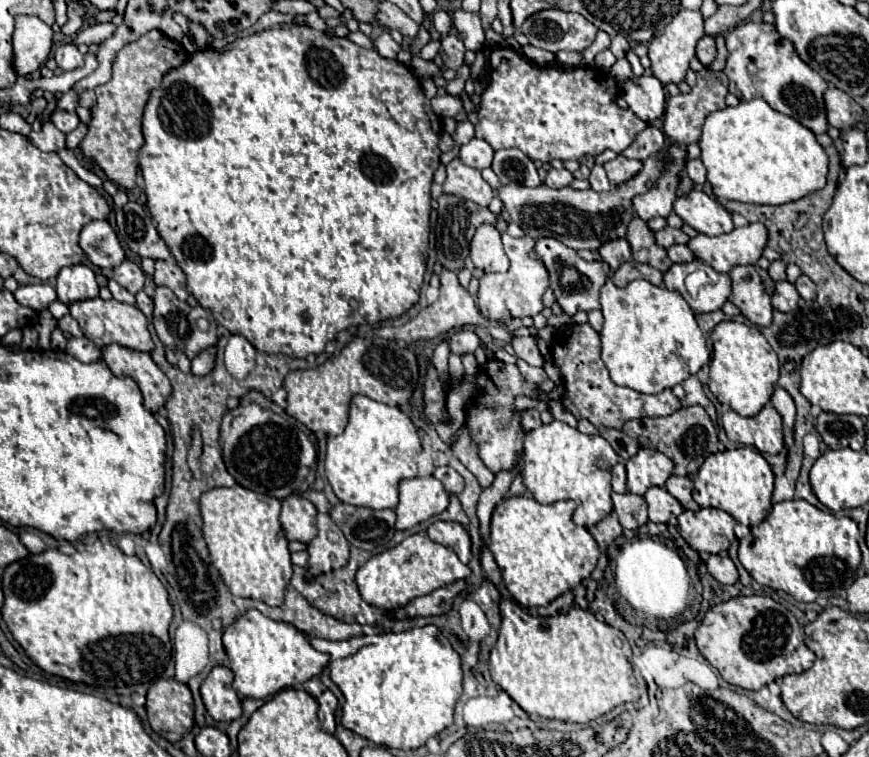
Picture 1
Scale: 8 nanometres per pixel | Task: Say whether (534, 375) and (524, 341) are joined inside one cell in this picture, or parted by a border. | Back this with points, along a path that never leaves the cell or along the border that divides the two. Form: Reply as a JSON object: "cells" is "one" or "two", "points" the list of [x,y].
{"cells":"two","points":[[518,359],[524,360],[525,362],[527,362],[529,366],[542,368]]}

